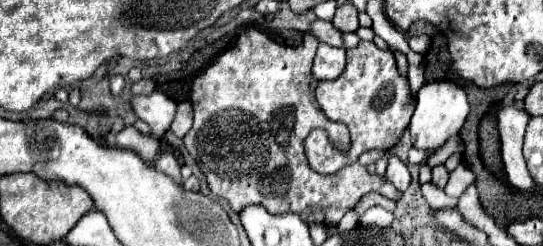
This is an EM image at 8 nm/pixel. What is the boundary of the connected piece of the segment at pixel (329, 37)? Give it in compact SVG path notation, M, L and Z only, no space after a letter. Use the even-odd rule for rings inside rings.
M316 20L310 30L308 30L318 42L330 44L330 46L342 46L342 32L338 32L332 22L324 22L324 20Z

